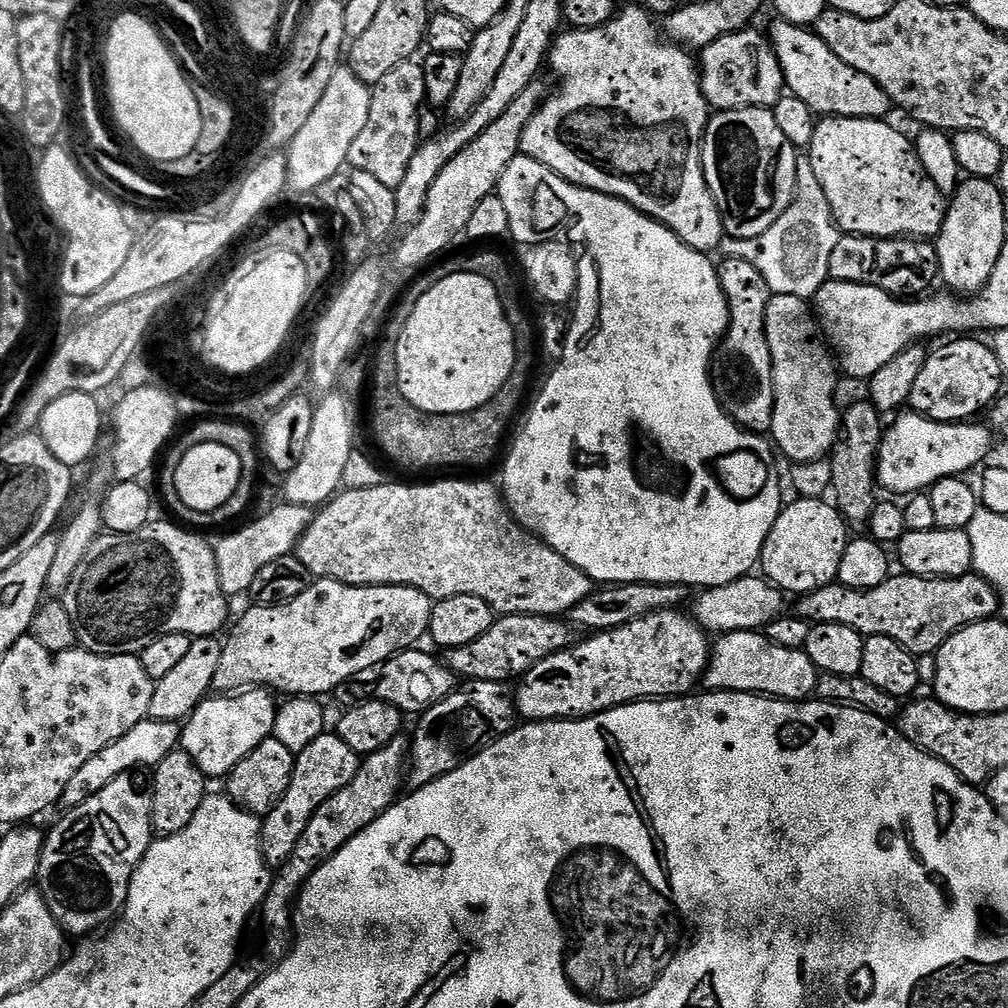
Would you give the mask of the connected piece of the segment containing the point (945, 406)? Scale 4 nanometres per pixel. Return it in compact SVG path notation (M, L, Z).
M956 338L953 344L944 344L937 352L933 351L928 357L926 366L918 373L918 378L914 382L914 390L910 390L910 398L907 407L916 412L919 416L924 416L927 420L937 420L943 424L953 422L968 422L985 411L1001 395L1000 387L1004 384L1006 371L999 364L992 346L980 341L980 338Z

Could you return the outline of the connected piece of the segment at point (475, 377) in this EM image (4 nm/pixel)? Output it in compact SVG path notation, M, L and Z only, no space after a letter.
M459 272L453 276L439 277L433 283L432 288L426 290L426 294L422 294L422 298L418 298L418 302L412 307L411 312L407 313L405 320L408 321L405 322L404 329L396 336L396 384L400 387L400 393L406 398L406 402L410 402L418 410L435 415L440 415L443 412L468 412L471 408L477 408L490 402L490 398L494 398L494 394L498 394L498 390L516 368L516 336L504 313L500 295L496 293L495 286L485 276Z

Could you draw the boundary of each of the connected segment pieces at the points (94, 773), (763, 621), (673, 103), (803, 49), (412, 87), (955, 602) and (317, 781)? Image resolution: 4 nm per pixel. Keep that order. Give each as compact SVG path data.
M147 718L138 722L128 733L122 734L100 753L94 754L90 758L90 762L86 762L86 766L82 766L78 770L78 774L74 774L74 778L70 778L70 786L66 786L64 791L63 807L65 809L76 808L82 802L86 802L86 798L90 798L95 792L102 790L102 786L114 782L114 778L118 778L123 772L155 769L156 765L162 762L162 758L166 758L166 754L177 751L181 731L181 725L174 720Z
M760 574L743 576L734 582L726 582L726 586L705 588L697 596L700 597L696 601L695 599L691 601L693 604L690 615L709 634L764 630L767 629L770 621L777 620L786 612L785 593Z
M633 6L633 8L621 7L613 16L610 22L606 22L600 28L578 28L575 30L564 30L557 35L552 42L552 47L546 57L547 63L558 75L564 76L564 85L560 93L549 95L540 109L532 115L530 122L522 134L520 152L525 156L542 162L554 174L566 178L571 184L577 184L583 188L589 188L595 192L601 192L607 196L613 196L624 200L630 206L634 206L639 212L644 212L651 220L665 224L675 236L686 246L705 254L712 254L712 251L719 249L725 240L724 218L716 204L714 194L710 194L710 186L704 177L702 166L702 148L704 146L704 131L710 119L710 109L704 91L700 88L700 74L697 61L691 51L685 50L675 42L666 42L665 37L658 31L658 24L655 24L653 13L646 8Z
M776 18L773 21L770 39L782 66L787 91L806 102L812 113L824 118L849 116L879 120L887 117L890 101L874 78L866 78L866 74L854 70L854 66L846 66L846 62L842 62L842 58L838 58L838 54L834 54L834 50L830 50L830 46L826 46L815 31L788 20Z
M409 62L394 66L394 70L390 70L390 74L386 74L386 78L382 78L382 82L372 88L370 118L366 118L362 134L354 138L347 163L352 168L366 170L366 174L374 174L382 186L390 186L395 190L402 178L406 178L410 158L418 147L418 110L423 103L424 79L420 64Z
M979 574L967 576L889 575L882 586L847 588L833 582L813 592L803 593L794 608L795 615L818 624L841 624L858 630L860 635L889 636L913 656L931 656L959 628L991 620L1000 612L1000 594L990 581Z
M332 730L314 738L304 750L296 753L294 774L290 778L286 794L282 794L278 806L274 806L274 810L270 810L262 820L260 849L269 865L279 866L288 861L294 846L298 846L298 838L302 838L302 830L306 830L318 806L322 806L326 798L342 790L342 786L346 786L350 778L358 774L361 759L362 757Z

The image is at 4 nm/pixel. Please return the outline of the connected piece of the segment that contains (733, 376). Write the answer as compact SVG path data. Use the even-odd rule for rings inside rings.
M738 257L721 259L718 264L720 285L728 299L728 329L712 353L710 375L720 405L742 428L768 434L774 418L774 378L772 355L766 338L766 306L770 291L757 267Z

